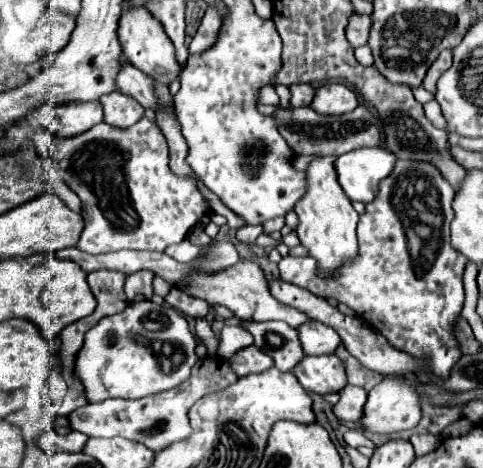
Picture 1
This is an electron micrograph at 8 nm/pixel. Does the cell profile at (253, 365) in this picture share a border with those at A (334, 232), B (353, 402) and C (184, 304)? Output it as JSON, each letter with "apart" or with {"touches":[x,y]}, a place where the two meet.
{"A":"apart","B":"apart","C":"apart"}

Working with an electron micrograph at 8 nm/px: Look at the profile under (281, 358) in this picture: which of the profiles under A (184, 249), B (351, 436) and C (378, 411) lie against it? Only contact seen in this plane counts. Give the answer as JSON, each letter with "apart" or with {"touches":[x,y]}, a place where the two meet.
{"A":"apart","B":"apart","C":"apart"}

